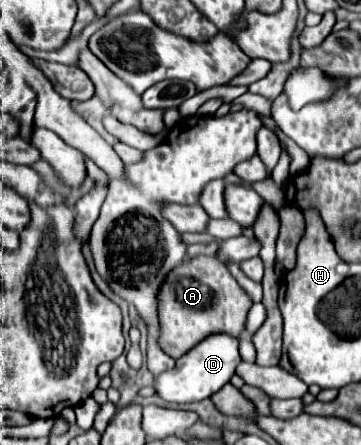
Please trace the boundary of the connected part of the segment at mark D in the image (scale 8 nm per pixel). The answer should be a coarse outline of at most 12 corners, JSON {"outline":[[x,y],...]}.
{"outline":[[207,337],[153,379],[167,403],[211,397],[235,375],[239,339]]}

